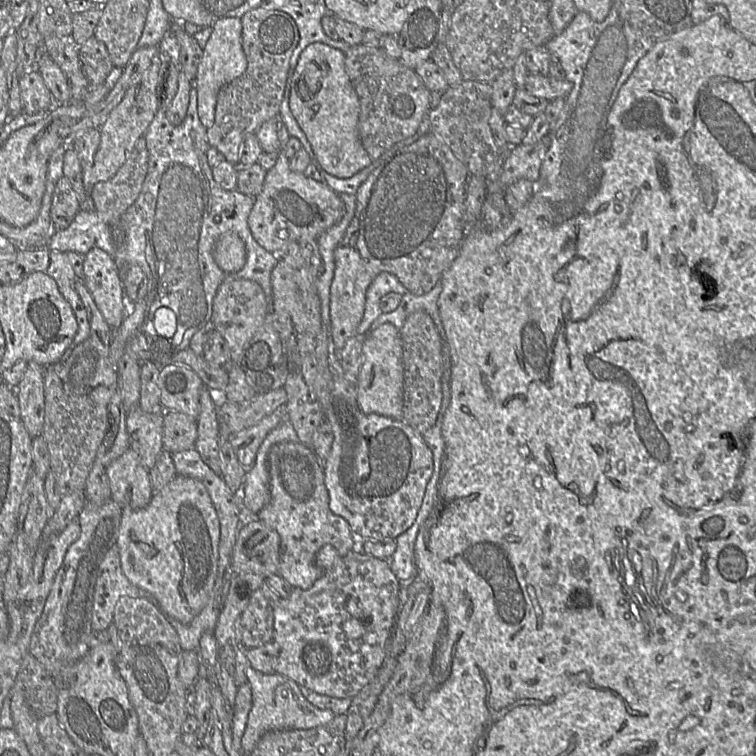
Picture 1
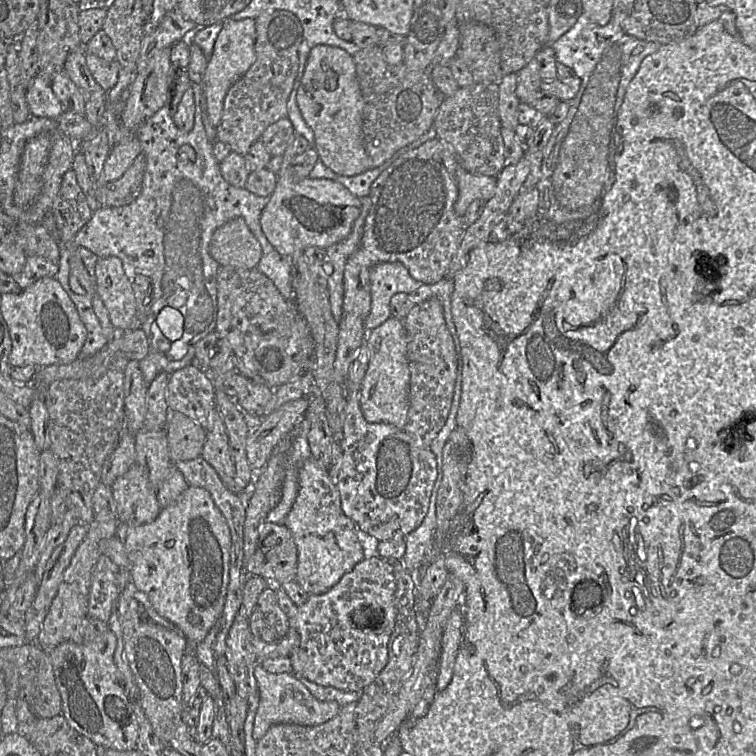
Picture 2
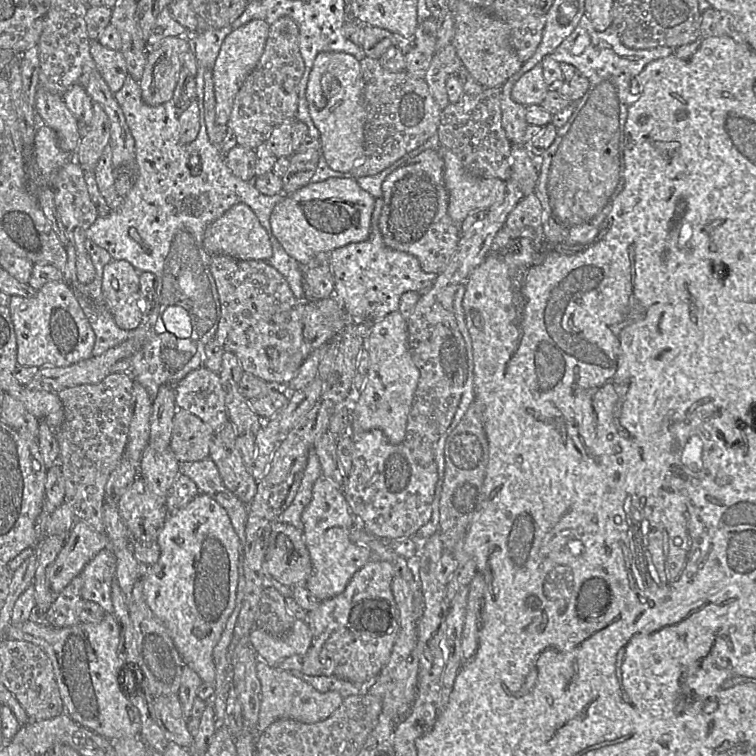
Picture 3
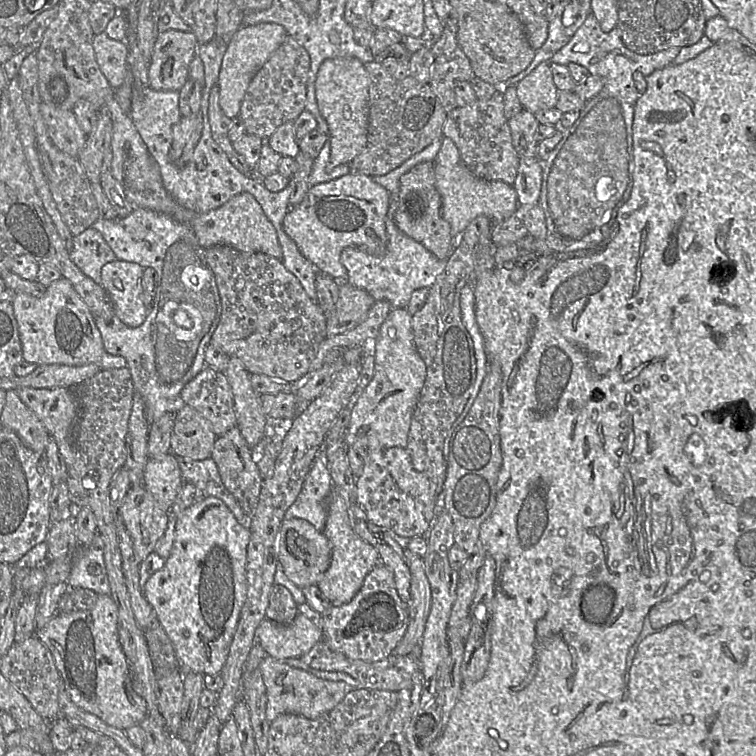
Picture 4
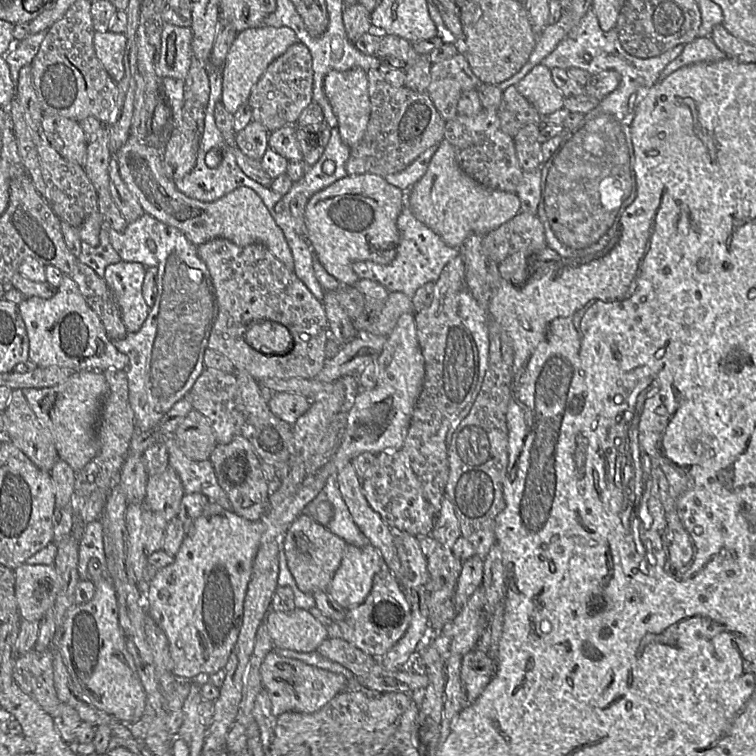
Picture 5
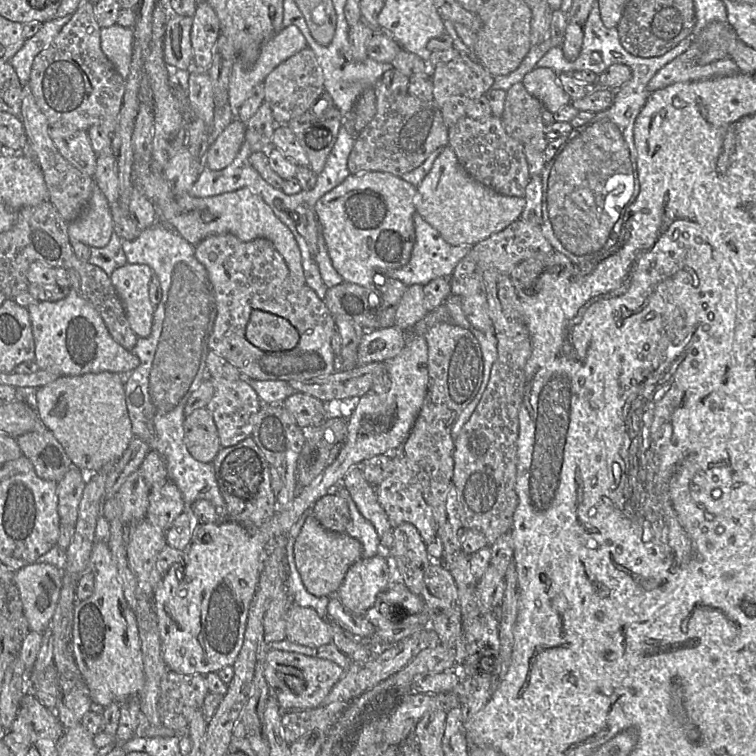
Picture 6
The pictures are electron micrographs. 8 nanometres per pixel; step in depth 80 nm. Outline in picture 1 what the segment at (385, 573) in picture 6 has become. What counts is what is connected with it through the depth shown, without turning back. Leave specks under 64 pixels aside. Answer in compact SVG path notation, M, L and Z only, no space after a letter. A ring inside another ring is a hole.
M283 441L274 444L267 454L267 470L270 500L255 515L255 518L279 534L280 560L278 575L292 587L307 590L323 575L322 569L315 563L316 553L322 546L332 545L341 556L345 556L358 548L359 542L363 540L359 540L352 533L348 522L344 518L335 515L330 510L322 462L308 446L300 441Z

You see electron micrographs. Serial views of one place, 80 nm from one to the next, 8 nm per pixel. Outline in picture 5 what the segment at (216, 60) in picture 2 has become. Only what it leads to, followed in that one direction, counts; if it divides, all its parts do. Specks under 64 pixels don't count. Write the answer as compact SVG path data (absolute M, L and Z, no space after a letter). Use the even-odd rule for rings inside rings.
M262 25L237 33L221 69L221 103L225 109L234 115L242 104L246 104L251 89L267 67L296 42L298 42L298 39L294 31L288 27Z

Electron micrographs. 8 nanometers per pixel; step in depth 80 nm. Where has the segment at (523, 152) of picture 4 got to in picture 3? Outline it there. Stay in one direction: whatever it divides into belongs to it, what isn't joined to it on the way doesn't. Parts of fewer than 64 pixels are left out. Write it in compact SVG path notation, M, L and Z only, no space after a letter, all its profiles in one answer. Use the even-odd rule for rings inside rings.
M509 79L501 86L502 125L506 136L512 144L527 146L524 135L528 123L525 119L526 106L512 99L512 88L515 82Z

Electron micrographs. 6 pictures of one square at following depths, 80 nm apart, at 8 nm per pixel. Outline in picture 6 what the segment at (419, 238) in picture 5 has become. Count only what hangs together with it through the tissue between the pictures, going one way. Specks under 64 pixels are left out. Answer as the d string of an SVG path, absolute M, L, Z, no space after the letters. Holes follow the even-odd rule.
M418 213L413 215L413 222L415 244L409 262L401 268L388 270L381 275L399 280L408 287L415 284L425 286L436 278L450 279L457 264L472 250L473 246L452 246L448 244L438 231L425 222Z

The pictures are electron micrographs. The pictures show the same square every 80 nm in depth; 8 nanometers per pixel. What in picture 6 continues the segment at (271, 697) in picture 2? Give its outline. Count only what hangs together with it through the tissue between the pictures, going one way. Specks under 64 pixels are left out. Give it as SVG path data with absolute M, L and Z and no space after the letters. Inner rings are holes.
M274 649L268 651L264 664L267 684L283 712L320 707L343 675L344 670L330 660Z

